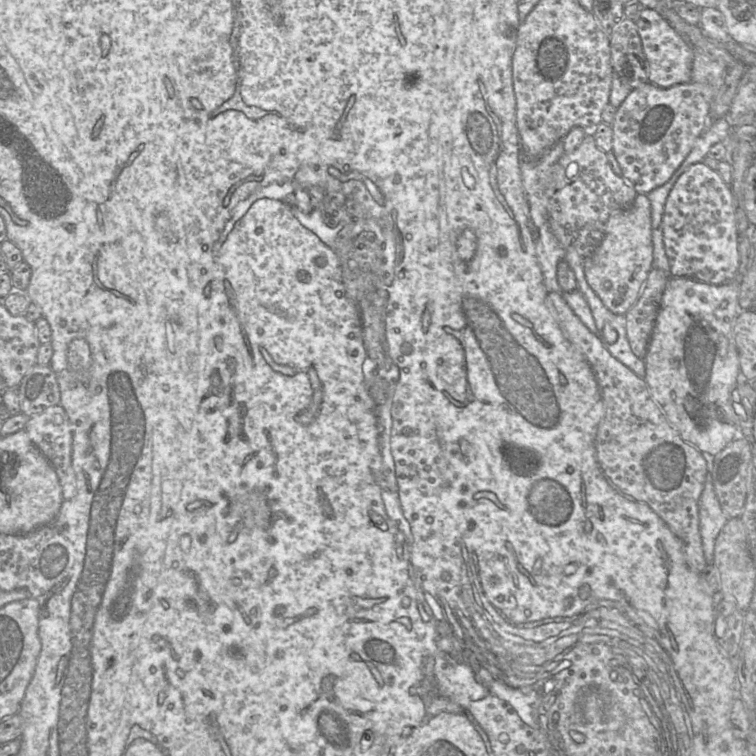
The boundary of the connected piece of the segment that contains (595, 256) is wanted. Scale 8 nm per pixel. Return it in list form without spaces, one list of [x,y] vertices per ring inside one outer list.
[[[637,194],[630,207],[610,215],[601,242],[585,259],[584,273],[605,307],[615,314],[625,315],[638,299],[652,261],[651,204],[647,195]]]

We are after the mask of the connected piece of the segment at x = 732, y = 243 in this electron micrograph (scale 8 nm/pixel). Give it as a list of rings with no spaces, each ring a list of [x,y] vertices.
[[[704,163],[690,165],[677,179],[667,197],[662,232],[670,277],[682,277],[720,285],[737,279],[739,234],[735,199],[719,173]]]

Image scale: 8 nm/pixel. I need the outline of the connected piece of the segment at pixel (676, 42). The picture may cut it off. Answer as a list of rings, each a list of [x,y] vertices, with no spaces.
[[[643,8],[636,25],[648,64],[649,82],[661,88],[691,82],[693,49],[670,26],[666,19],[653,9]]]

